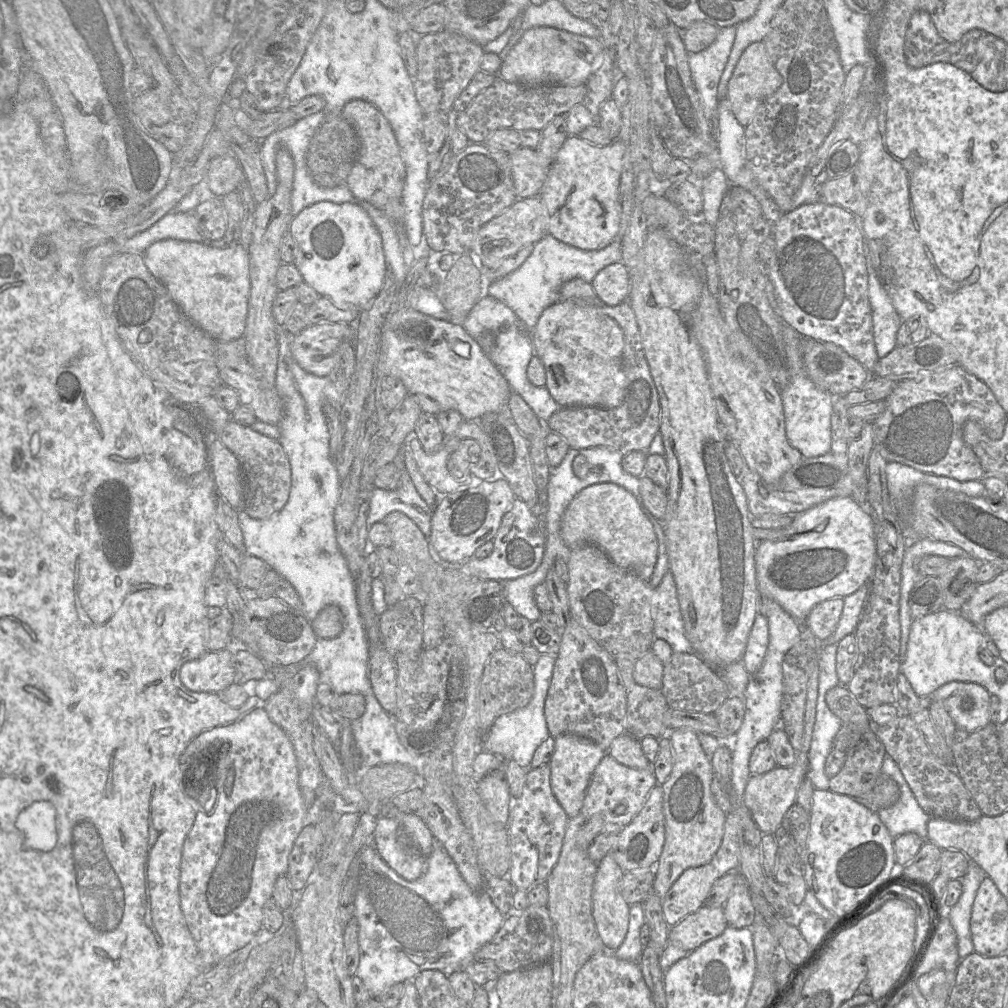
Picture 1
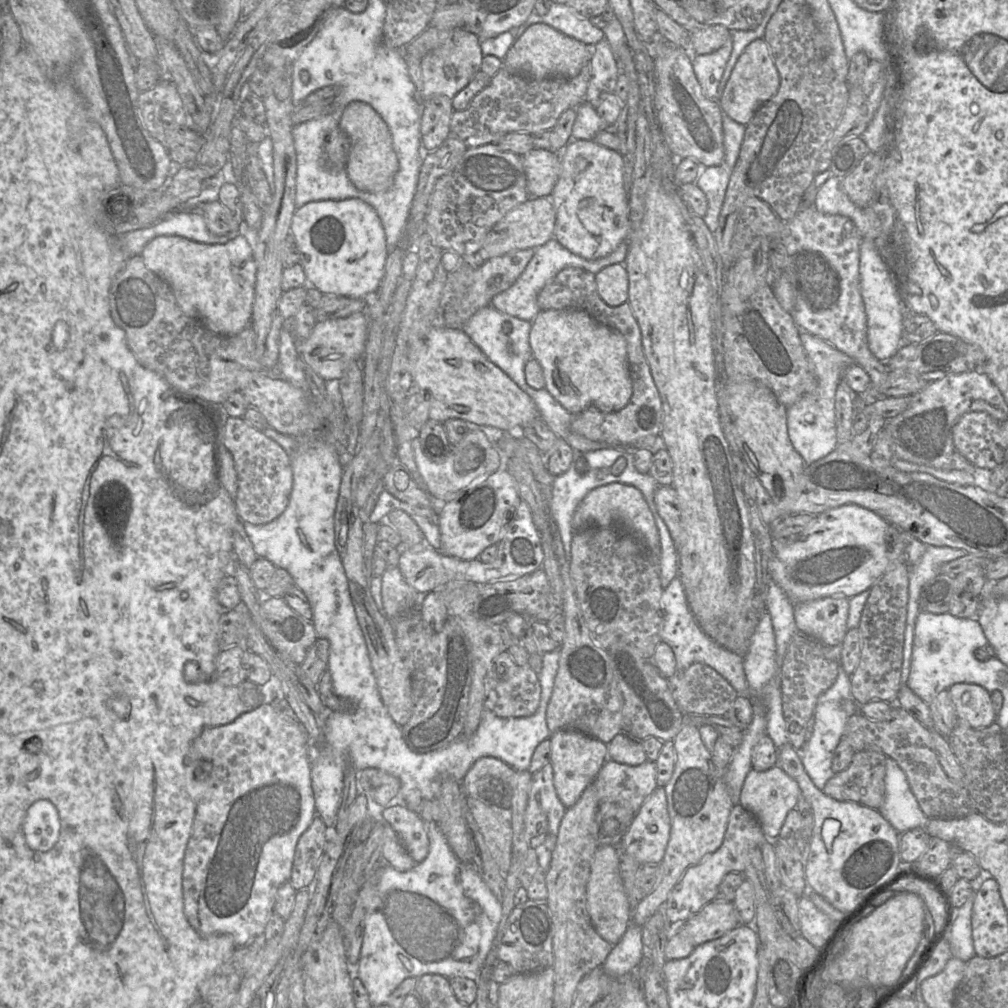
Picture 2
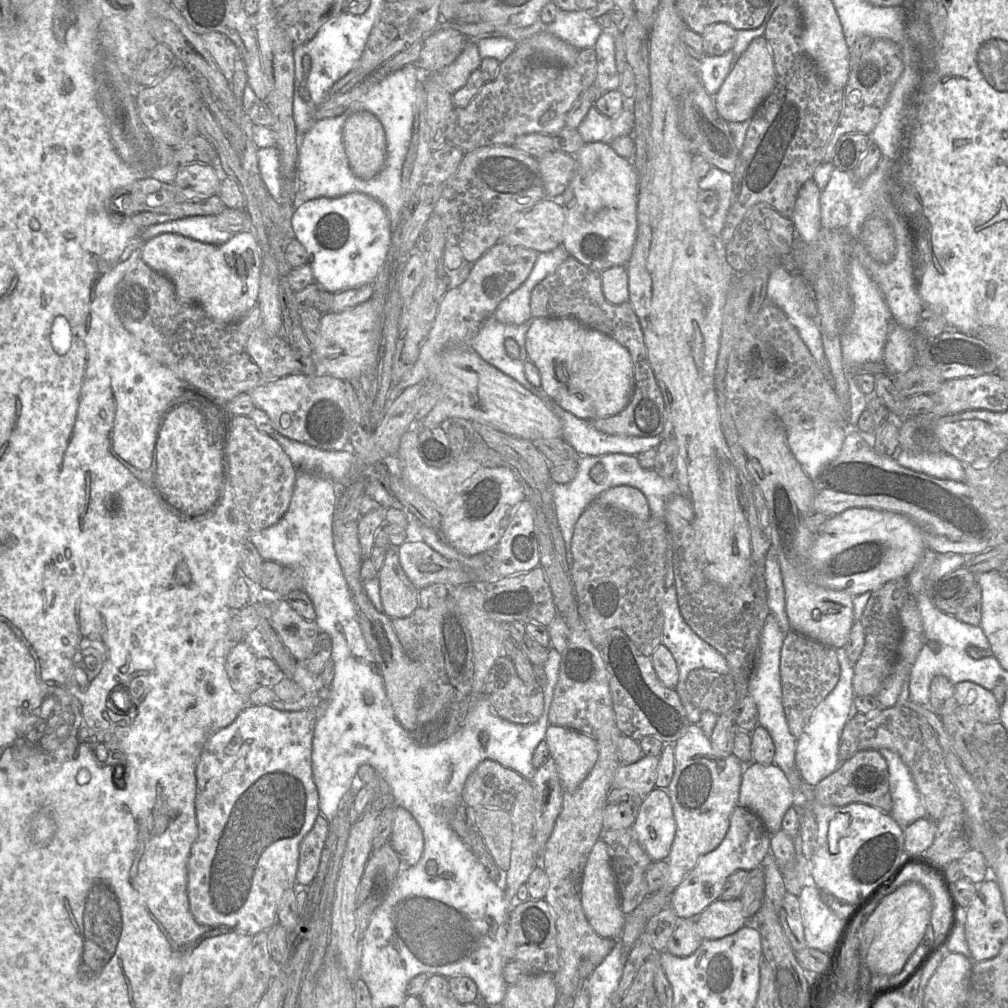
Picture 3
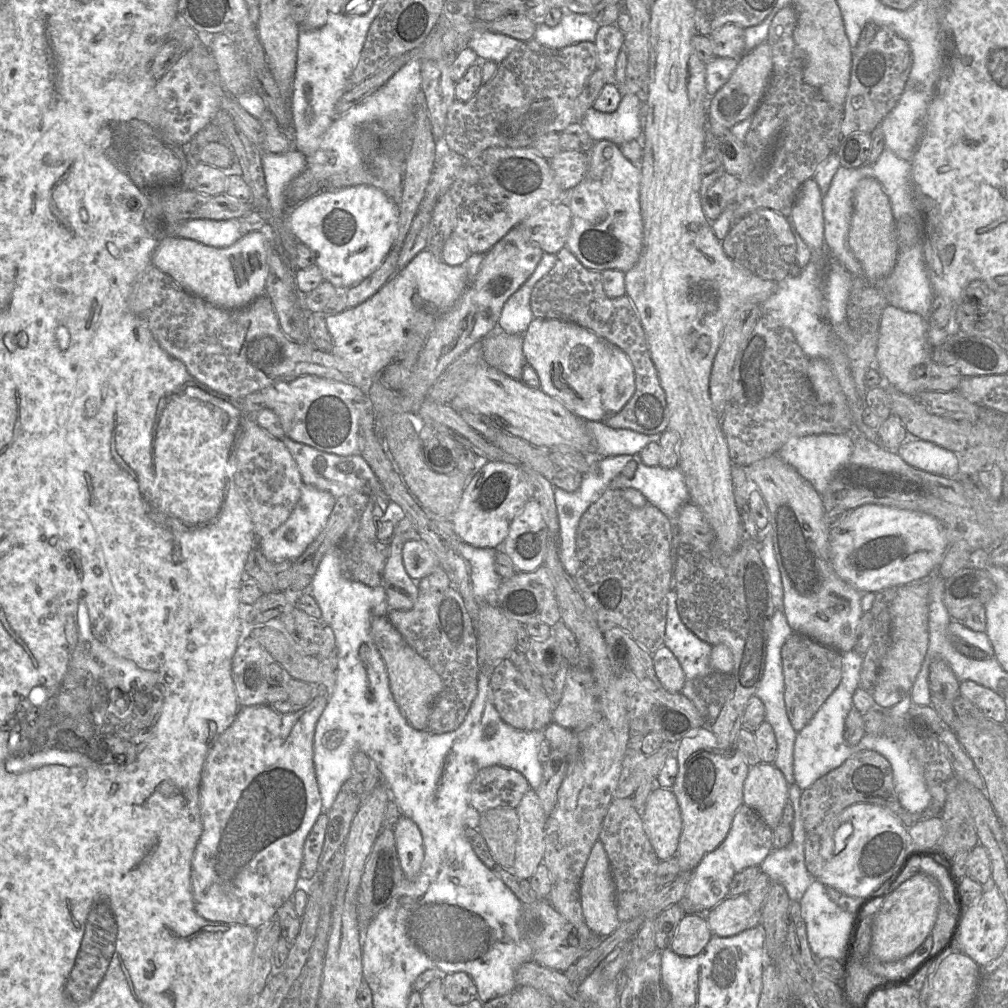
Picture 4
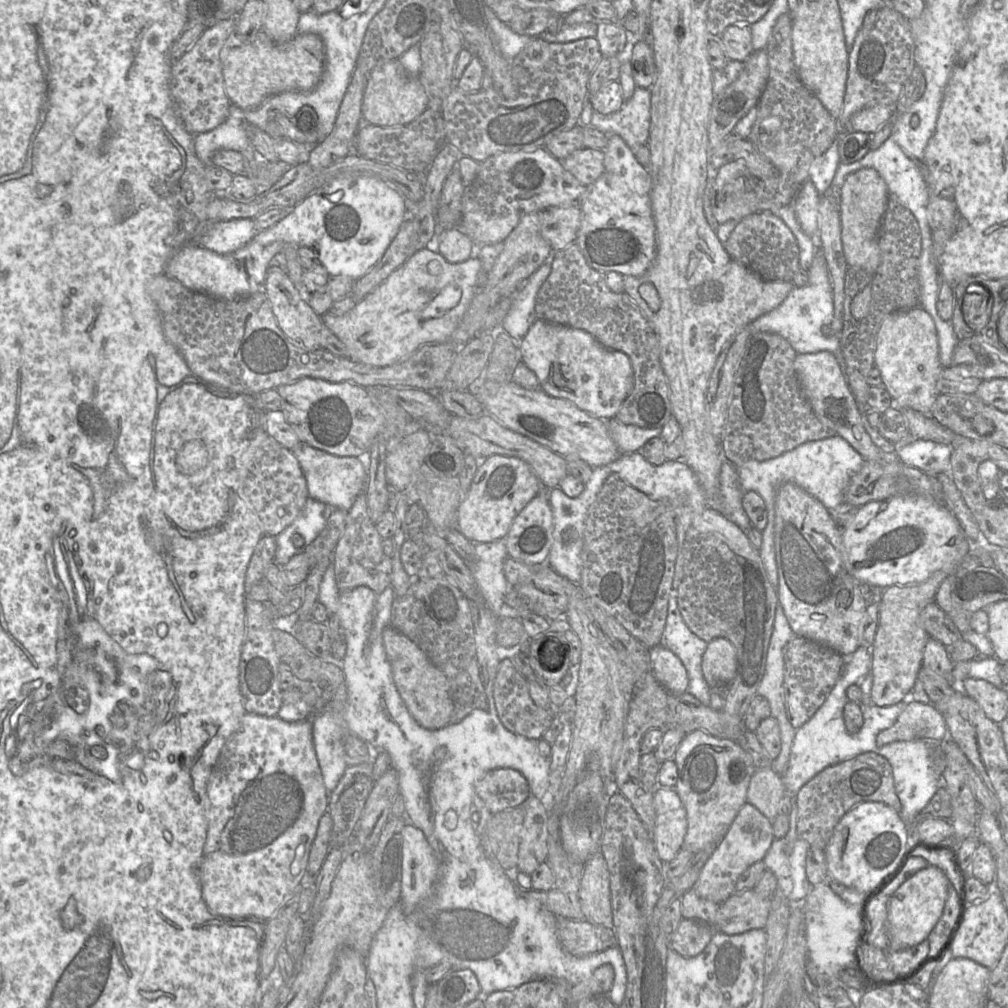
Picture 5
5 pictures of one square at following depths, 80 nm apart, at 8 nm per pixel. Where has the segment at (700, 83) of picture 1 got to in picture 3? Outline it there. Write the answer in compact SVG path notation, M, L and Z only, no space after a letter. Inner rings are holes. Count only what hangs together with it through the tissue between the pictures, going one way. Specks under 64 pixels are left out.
M733 50L722 55L705 55L697 61L697 73L705 88L711 96L715 96L730 71L733 59Z

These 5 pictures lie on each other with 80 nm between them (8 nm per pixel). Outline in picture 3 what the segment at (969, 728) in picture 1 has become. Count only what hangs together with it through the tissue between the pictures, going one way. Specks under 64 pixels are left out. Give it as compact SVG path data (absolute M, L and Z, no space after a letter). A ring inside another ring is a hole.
M962 681L955 684L955 699L957 704L964 707L968 713L980 722L992 723L1000 721L1000 705L997 703L993 693L982 686L970 682Z

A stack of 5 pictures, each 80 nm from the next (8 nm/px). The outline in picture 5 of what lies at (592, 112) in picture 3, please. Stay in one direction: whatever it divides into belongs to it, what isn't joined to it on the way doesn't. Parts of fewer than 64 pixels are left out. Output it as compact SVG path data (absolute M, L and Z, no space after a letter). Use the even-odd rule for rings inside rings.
M637 87L622 107L611 114L593 110L590 125L605 134L619 135L636 151L647 145L651 122L651 92L649 88Z

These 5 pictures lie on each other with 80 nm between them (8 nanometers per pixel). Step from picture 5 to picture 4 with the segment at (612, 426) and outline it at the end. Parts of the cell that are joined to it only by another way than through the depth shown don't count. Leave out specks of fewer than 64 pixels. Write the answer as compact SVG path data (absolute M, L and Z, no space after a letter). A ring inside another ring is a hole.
M586 421L592 437L594 454L600 457L639 454L651 442L660 441L662 433L643 434L630 429L614 429L604 421Z

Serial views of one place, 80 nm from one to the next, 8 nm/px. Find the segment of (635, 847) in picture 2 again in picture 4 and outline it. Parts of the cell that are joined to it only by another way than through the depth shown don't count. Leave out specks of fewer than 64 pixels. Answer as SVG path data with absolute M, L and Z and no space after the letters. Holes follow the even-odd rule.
M655 787L641 813L644 831L658 859L675 856L682 832L682 817L675 794Z

